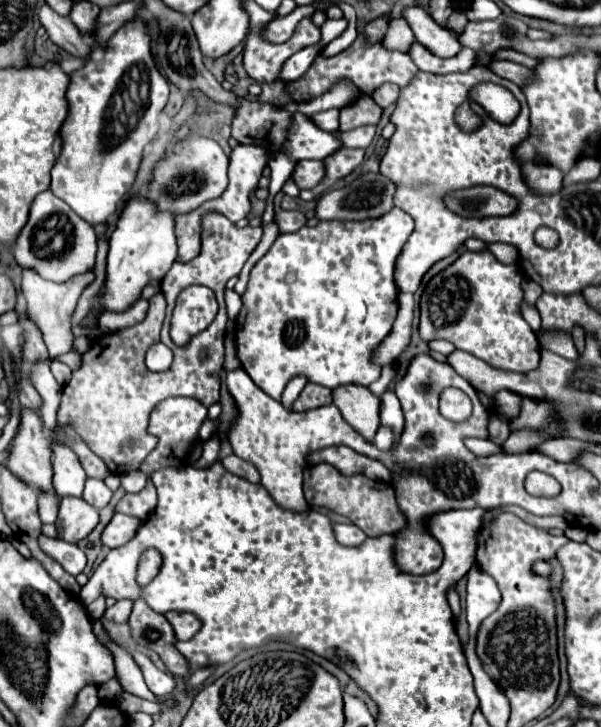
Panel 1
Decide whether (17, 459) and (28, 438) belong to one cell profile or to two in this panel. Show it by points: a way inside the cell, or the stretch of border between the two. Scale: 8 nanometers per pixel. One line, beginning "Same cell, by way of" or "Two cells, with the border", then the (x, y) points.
Same cell, by way of (24, 449)

